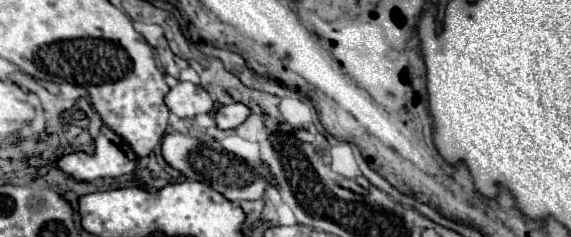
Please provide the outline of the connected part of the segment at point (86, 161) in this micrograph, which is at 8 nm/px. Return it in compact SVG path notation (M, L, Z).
M104 125L96 137L94 155L72 153L62 157L58 167L78 181L90 181L133 172L134 159L136 157L128 149L128 143Z

